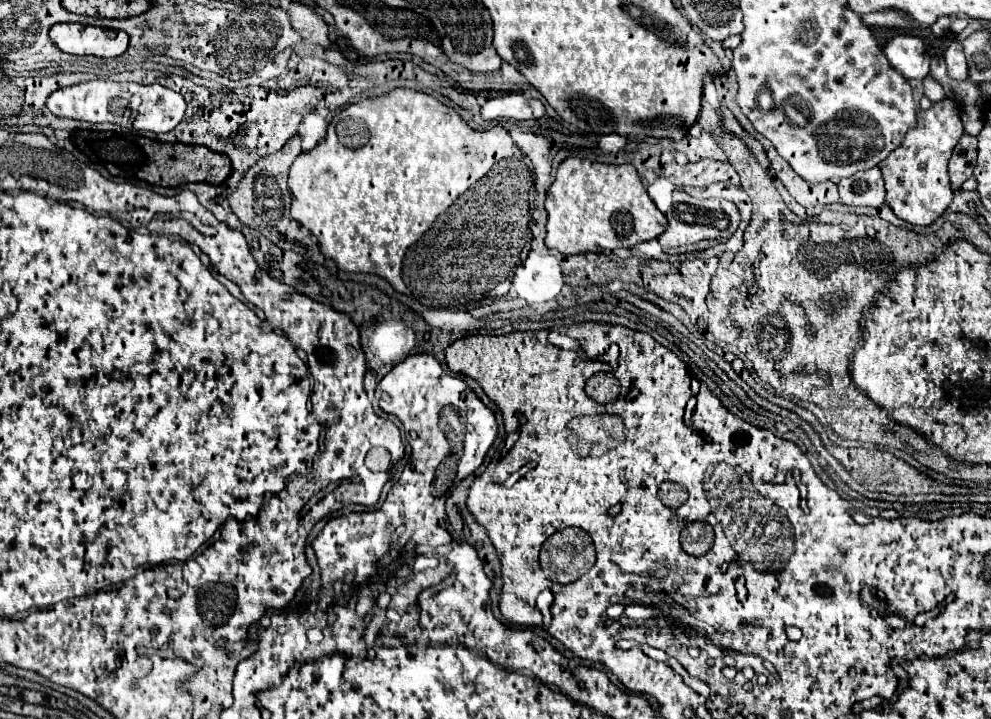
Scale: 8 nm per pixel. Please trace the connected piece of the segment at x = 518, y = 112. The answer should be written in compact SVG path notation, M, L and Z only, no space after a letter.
M503 94L489 98L481 106L481 116L485 120L529 120L545 116L545 106L537 98L529 98L523 94Z

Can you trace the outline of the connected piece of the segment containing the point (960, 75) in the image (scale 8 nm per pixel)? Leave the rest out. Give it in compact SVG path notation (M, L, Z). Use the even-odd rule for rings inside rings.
M958 41L953 42L944 53L944 60L947 62L947 74L955 80L967 80L969 78L969 70L967 70L967 62L965 62L965 54L963 48Z

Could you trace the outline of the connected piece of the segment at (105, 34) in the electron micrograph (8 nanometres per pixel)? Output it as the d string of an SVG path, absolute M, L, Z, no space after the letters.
M55 24L51 26L49 36L63 52L79 56L121 56L129 46L129 36L123 30L109 30L85 24Z

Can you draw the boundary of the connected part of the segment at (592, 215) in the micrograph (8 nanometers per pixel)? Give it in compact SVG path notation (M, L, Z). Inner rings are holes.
M565 158L557 168L555 182L547 190L545 210L545 246L567 256L633 248L639 242L661 236L667 228L667 218L657 210L631 164L609 166L581 158Z

